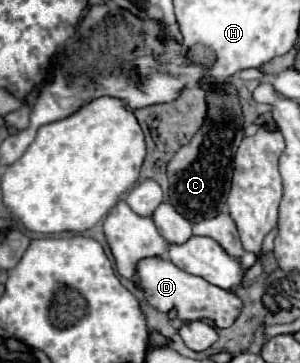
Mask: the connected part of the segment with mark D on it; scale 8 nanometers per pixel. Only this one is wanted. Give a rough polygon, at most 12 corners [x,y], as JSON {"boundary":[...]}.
{"boundary":[[140,259],[138,287],[162,313],[206,319],[222,329],[240,315],[232,291],[178,269]]}

